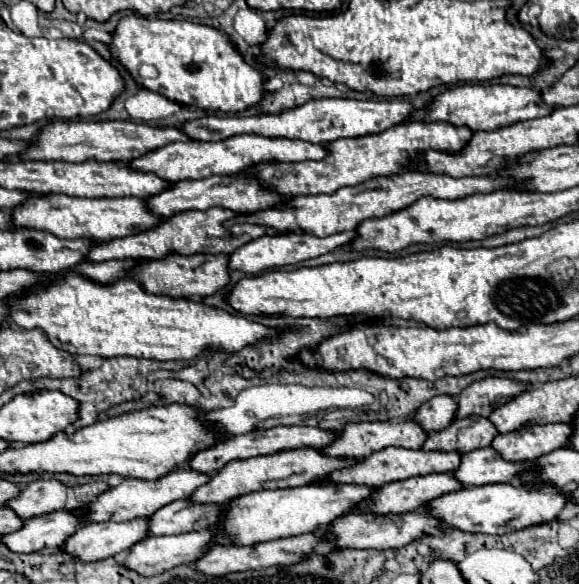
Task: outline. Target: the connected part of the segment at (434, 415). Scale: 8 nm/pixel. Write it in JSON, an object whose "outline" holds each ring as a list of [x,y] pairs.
{"outline":[[[438,395],[432,397],[428,403],[424,403],[414,415],[412,419],[416,423],[420,423],[428,433],[432,431],[442,431],[444,427],[448,427],[454,421],[454,413],[456,413],[456,399],[450,395]]]}

